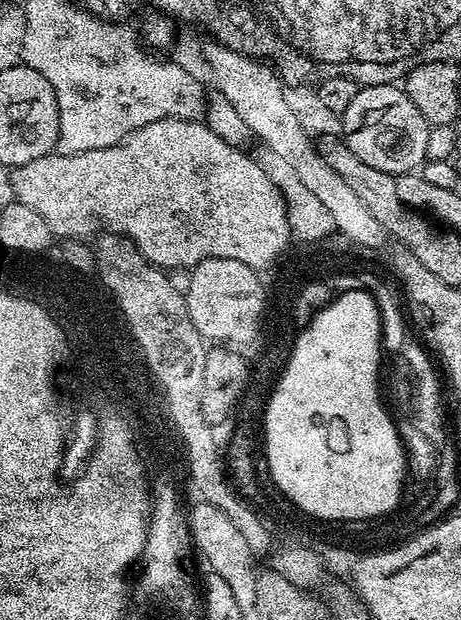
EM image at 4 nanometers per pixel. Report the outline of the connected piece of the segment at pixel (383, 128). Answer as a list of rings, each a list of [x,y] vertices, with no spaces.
[[[375,85],[358,89],[346,111],[339,115],[341,127],[345,130],[343,140],[350,147],[352,153],[373,169],[382,170],[389,174],[407,174],[416,172],[426,162],[427,139],[431,128],[424,119],[423,113],[416,107],[415,102],[400,86]]]

